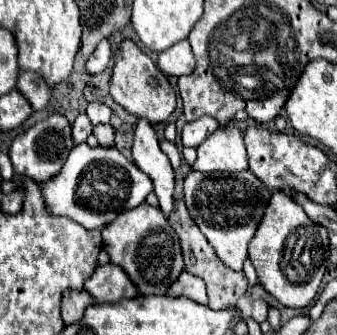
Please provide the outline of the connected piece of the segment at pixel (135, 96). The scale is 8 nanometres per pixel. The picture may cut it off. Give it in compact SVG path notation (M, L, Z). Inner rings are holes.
M125 39L121 49L115 53L115 67L111 77L111 97L127 109L131 115L147 119L149 123L163 123L175 111L175 91L167 77L155 67L151 57L147 57L133 41Z

